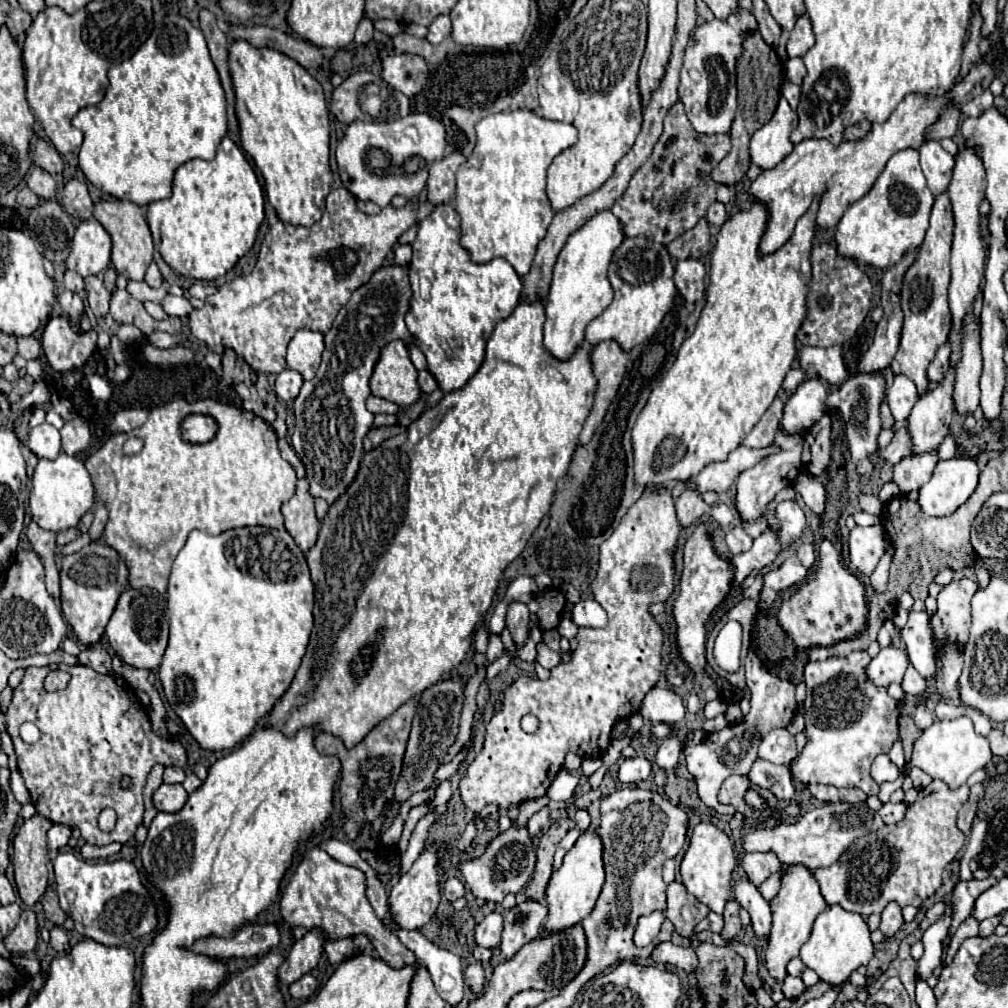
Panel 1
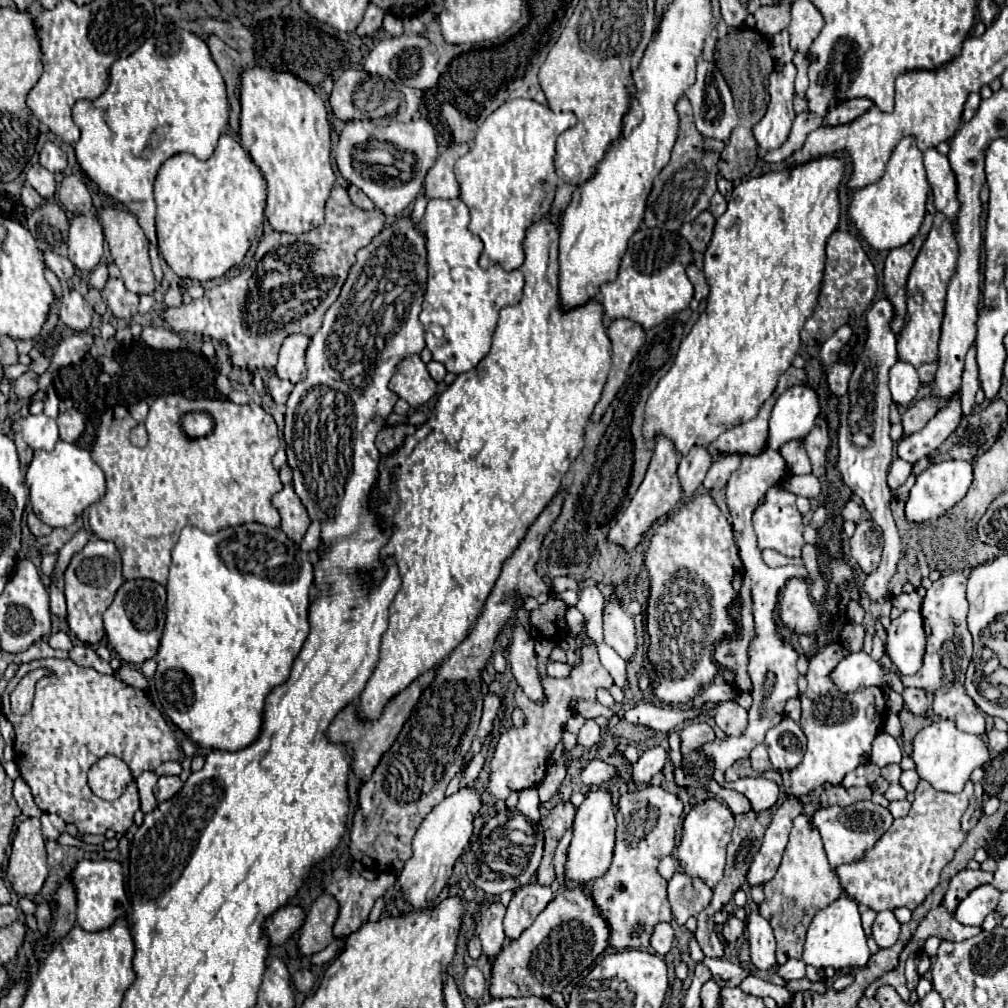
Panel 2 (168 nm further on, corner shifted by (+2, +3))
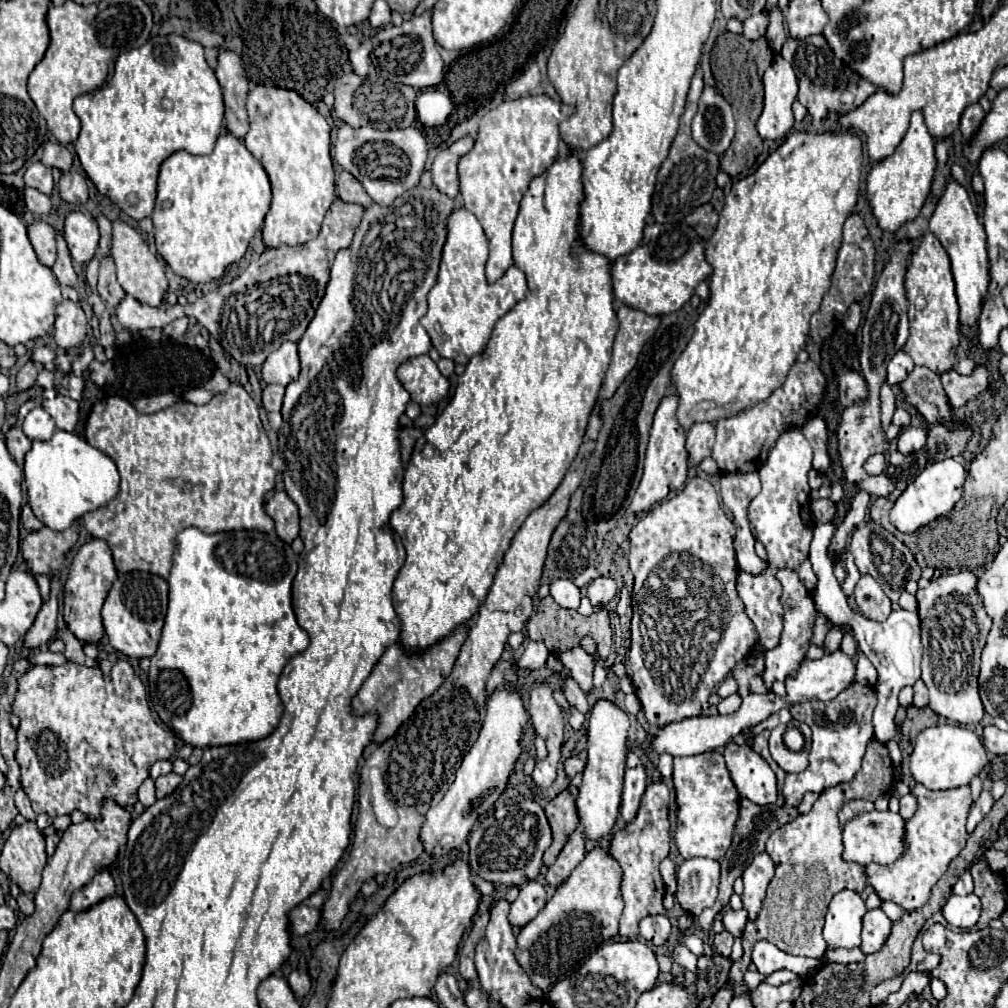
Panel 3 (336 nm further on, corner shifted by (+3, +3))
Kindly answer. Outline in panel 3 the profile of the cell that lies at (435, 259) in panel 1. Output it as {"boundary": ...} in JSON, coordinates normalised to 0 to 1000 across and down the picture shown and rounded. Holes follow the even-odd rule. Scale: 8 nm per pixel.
{"boundary":[[[453,206],[445,214],[443,224],[445,232],[439,244],[436,278],[426,290],[426,308],[418,315],[418,321],[424,325],[430,343],[439,355],[447,355],[453,361],[463,361],[467,353],[479,349],[491,319],[523,294],[523,282],[521,272],[513,264],[507,264],[491,282],[481,278],[484,238],[475,218],[465,208]]]}

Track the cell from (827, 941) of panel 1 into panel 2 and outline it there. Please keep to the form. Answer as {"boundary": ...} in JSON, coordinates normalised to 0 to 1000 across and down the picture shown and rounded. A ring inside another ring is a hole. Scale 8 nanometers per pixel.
{"boundary":[[[835,887],[831,893],[821,897],[817,903],[813,903],[804,921],[798,935],[798,956],[810,958],[810,960],[837,960],[837,958],[857,958],[863,950],[863,942],[859,937],[859,927],[855,923],[851,897]]]}

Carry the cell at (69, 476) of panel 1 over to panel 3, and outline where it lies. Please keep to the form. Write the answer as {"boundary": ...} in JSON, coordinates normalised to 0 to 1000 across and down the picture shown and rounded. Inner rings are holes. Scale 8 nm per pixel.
{"boundary":[[[55,427],[47,438],[33,437],[31,446],[25,450],[23,466],[29,502],[51,526],[68,524],[70,518],[104,502],[118,488],[118,468],[114,458],[84,435],[64,427]]]}

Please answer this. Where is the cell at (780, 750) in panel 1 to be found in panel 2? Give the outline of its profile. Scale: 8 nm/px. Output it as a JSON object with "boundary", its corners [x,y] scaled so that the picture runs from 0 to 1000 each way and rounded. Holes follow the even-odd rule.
{"boundary":[[[778,712],[772,720],[764,722],[758,734],[764,754],[770,764],[790,762],[800,744],[800,730],[786,712]]]}

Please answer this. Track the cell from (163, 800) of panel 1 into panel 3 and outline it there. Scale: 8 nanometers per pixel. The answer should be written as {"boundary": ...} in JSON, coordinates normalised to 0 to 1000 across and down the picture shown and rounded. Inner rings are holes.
{"boundary":[[[174,766],[164,768],[164,770],[158,770],[158,772],[154,774],[156,792],[164,792],[164,790],[168,790],[168,788],[178,780],[178,776],[180,776],[180,770],[174,768]]]}

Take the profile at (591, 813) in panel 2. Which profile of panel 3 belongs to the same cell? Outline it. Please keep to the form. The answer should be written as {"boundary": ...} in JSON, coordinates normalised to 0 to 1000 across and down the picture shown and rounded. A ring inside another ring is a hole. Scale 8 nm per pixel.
{"boundary":[[[592,694],[588,698],[582,722],[582,758],[578,764],[578,776],[574,780],[574,790],[572,790],[572,804],[578,817],[578,827],[586,833],[600,831],[614,810],[620,750],[622,750],[622,738],[620,738],[622,724],[624,724],[624,712],[618,702],[614,702],[606,694]]]}

